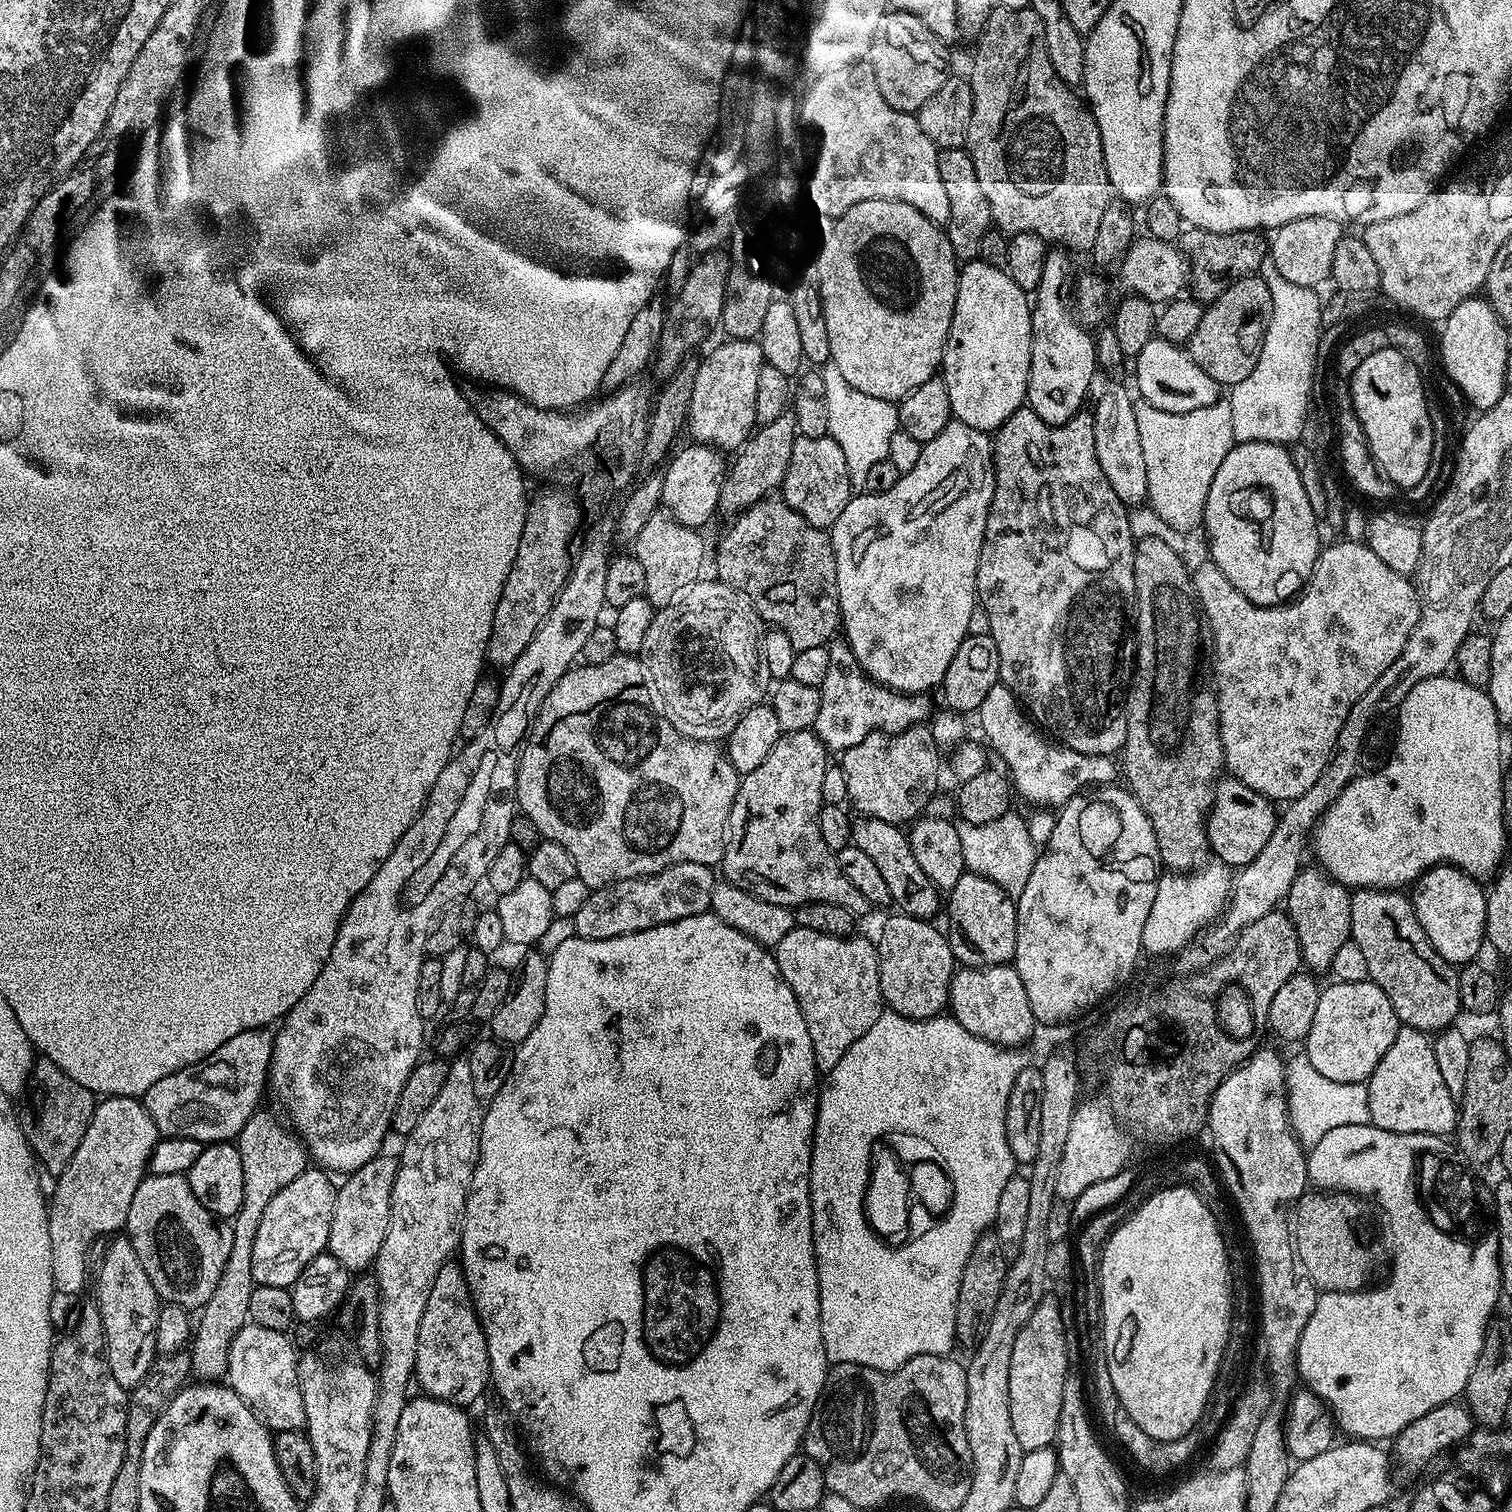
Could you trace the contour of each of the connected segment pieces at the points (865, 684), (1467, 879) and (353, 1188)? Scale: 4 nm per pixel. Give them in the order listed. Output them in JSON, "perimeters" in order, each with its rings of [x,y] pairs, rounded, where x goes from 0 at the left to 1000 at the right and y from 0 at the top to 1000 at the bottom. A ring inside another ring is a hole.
{"perimeters":[[[[551,423],[547,429],[549,440],[542,454],[542,466],[538,483],[548,498],[557,499],[562,493],[567,493],[567,491],[577,484],[599,484],[602,480],[612,478],[614,476],[613,460],[592,458],[591,455],[579,452],[571,445],[558,423]]],[[[950,571],[941,577],[933,585],[933,595],[934,601],[948,628],[955,635],[961,639],[973,638],[977,634],[979,626],[982,626],[982,611],[983,604],[983,592],[982,588],[979,588],[979,583],[977,580],[972,579],[966,574],[959,571]]],[[[250,763],[242,771],[239,771],[235,775],[229,778],[228,784],[222,786],[222,794],[221,795],[221,803],[218,806],[218,816],[217,817],[216,830],[224,832],[226,837],[231,842],[241,841],[247,838],[249,831],[253,827],[253,821],[255,819],[255,813],[259,802],[259,788],[262,781],[263,765]]]]}

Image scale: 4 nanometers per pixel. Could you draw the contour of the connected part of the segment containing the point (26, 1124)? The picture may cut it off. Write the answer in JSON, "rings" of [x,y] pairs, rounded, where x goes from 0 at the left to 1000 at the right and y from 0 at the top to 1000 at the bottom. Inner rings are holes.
{"rings":[[[28,700],[22,703],[20,717],[21,728],[19,730],[19,741],[17,738],[15,743],[16,752],[19,753],[26,772],[30,776],[38,776],[44,774],[46,766],[49,766],[49,761],[52,761],[57,745],[60,745],[65,728],[57,718],[52,718],[41,705],[36,705],[36,702]]]}

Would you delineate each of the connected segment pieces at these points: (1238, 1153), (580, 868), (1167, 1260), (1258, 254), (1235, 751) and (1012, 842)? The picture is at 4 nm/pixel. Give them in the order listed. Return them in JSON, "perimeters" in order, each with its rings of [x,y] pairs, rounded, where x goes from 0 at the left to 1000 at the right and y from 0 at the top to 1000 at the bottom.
{"perimeters":[[[[829,695],[825,702],[817,706],[812,713],[806,718],[806,721],[802,725],[802,728],[799,729],[799,743],[798,748],[802,748],[802,759],[804,761],[804,772],[806,773],[806,780],[808,781],[809,785],[811,786],[812,790],[813,792],[816,799],[820,801],[820,804],[823,806],[823,812],[825,814],[825,820],[828,822],[828,831],[831,833],[831,844],[833,846],[833,872],[832,871],[832,881],[835,884],[836,883],[836,892],[839,894],[839,905],[841,907],[841,913],[840,915],[845,921],[855,920],[854,910],[858,909],[857,906],[857,891],[861,885],[861,880],[864,880],[864,874],[866,874],[866,869],[869,869],[869,864],[870,863],[870,858],[872,853],[868,849],[868,847],[858,838],[857,831],[857,826],[855,825],[855,810],[853,809],[853,802],[855,801],[856,797],[864,786],[866,785],[865,780],[865,766],[863,760],[857,753],[856,749],[854,748],[852,743],[852,729],[851,727],[851,704],[844,696],[833,696]]],[[[405,433],[403,437],[397,439],[386,439],[376,442],[372,448],[361,459],[358,467],[354,470],[354,476],[345,493],[344,504],[341,507],[341,530],[343,536],[353,546],[356,546],[358,554],[369,557],[369,560],[374,560],[374,565],[380,567],[381,571],[381,581],[388,583],[390,589],[400,587],[402,585],[411,583],[423,579],[432,579],[434,577],[440,575],[451,570],[462,570],[474,573],[479,568],[479,556],[481,549],[483,536],[485,533],[485,528],[488,525],[490,511],[485,509],[481,499],[476,497],[473,491],[467,489],[457,489],[452,487],[443,478],[440,478],[430,464],[429,454],[426,452],[426,441],[418,433]]],[[[788,784],[768,785],[753,800],[741,809],[731,821],[728,829],[728,856],[726,862],[729,869],[731,897],[733,899],[734,913],[741,925],[741,931],[745,934],[759,948],[767,952],[781,952],[792,944],[796,931],[804,917],[804,909],[812,892],[816,863],[816,854],[812,850],[812,828],[807,815],[806,806],[796,797]]],[[[788,149],[780,154],[779,163],[787,175],[787,193],[794,200],[801,200],[809,194],[817,185],[833,181],[837,174],[840,161],[833,153],[801,153]]],[[[887,356],[886,360],[881,360],[874,362],[873,368],[870,370],[870,374],[868,378],[868,383],[862,387],[861,394],[851,399],[844,399],[842,402],[836,402],[833,399],[827,398],[817,390],[816,385],[806,377],[806,374],[801,372],[794,373],[788,378],[788,385],[791,388],[791,396],[793,397],[795,403],[796,409],[800,416],[800,423],[803,427],[803,437],[804,434],[804,444],[803,442],[803,455],[806,458],[804,469],[807,470],[807,487],[808,488],[808,496],[810,497],[809,507],[812,508],[815,514],[821,517],[827,522],[839,527],[842,530],[854,530],[858,529],[869,517],[872,517],[872,512],[878,507],[878,502],[881,500],[881,497],[885,491],[885,483],[888,483],[888,478],[890,478],[890,472],[893,472],[893,467],[917,446],[919,438],[927,433],[927,427],[930,427],[930,422],[933,422],[933,417],[939,408],[939,396],[938,389],[932,382],[925,380],[906,364],[904,359],[896,357]]],[[[668,536],[657,544],[642,545],[633,542],[632,546],[634,549],[634,557],[636,557],[638,575],[646,577],[657,583],[665,592],[674,594],[676,589],[679,589],[679,583],[681,583],[681,578],[684,575],[687,565],[687,560],[681,554],[678,540],[674,540],[672,536]]]]}

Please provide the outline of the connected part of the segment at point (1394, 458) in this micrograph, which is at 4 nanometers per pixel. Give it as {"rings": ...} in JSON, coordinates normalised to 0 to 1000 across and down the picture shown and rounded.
{"rings":[[[921,229],[906,234],[894,248],[894,268],[898,274],[898,279],[901,279],[901,284],[903,284],[910,309],[915,317],[926,324],[931,324],[940,318],[948,297],[946,266],[942,263],[941,250],[940,246]]]}

